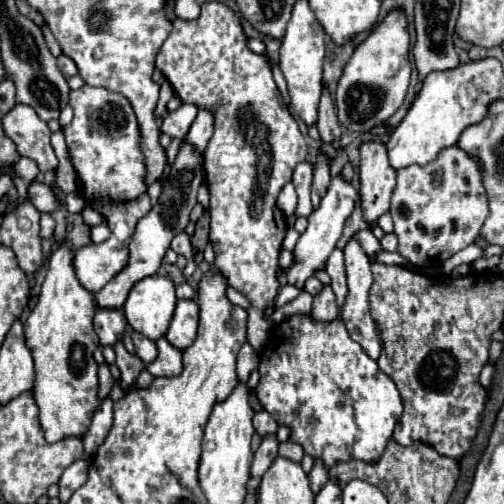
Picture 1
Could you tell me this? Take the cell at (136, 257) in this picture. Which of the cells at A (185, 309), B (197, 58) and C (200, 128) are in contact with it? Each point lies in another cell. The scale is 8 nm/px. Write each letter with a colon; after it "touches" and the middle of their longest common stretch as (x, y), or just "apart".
A: apart
B: touches (204, 168)
C: touches (193, 146)

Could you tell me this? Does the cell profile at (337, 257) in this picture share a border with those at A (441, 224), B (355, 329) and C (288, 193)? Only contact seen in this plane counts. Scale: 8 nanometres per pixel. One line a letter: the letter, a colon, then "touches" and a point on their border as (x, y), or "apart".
A: apart
B: touches (345, 276)
C: apart

